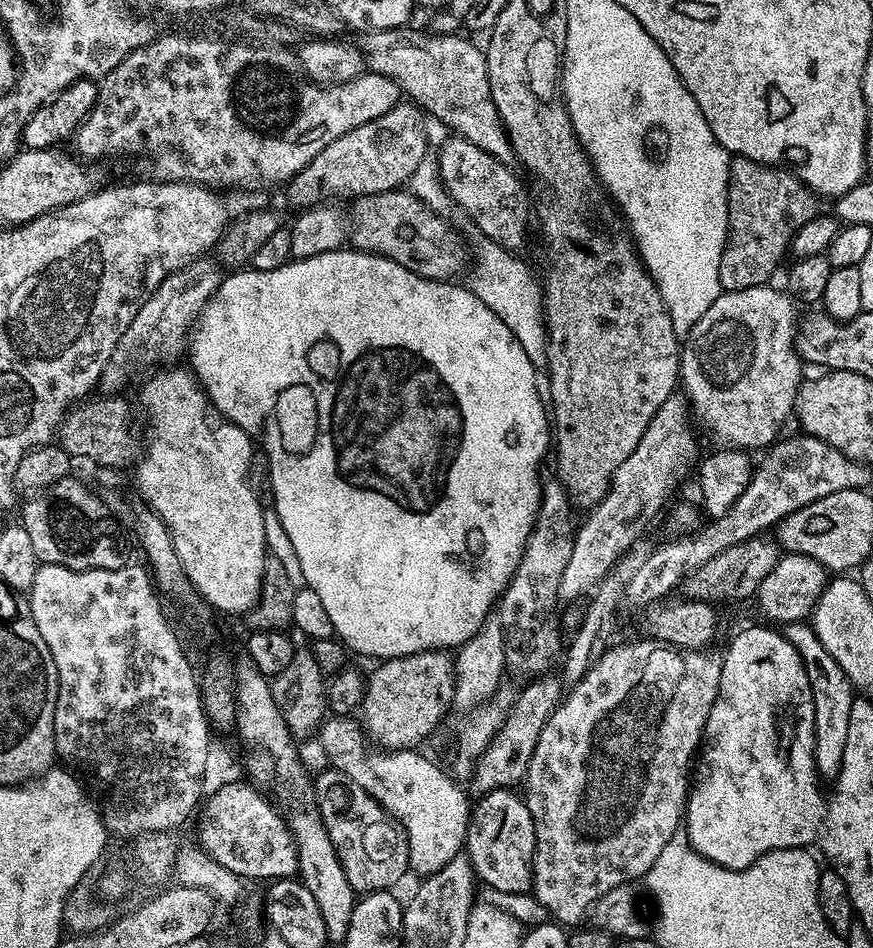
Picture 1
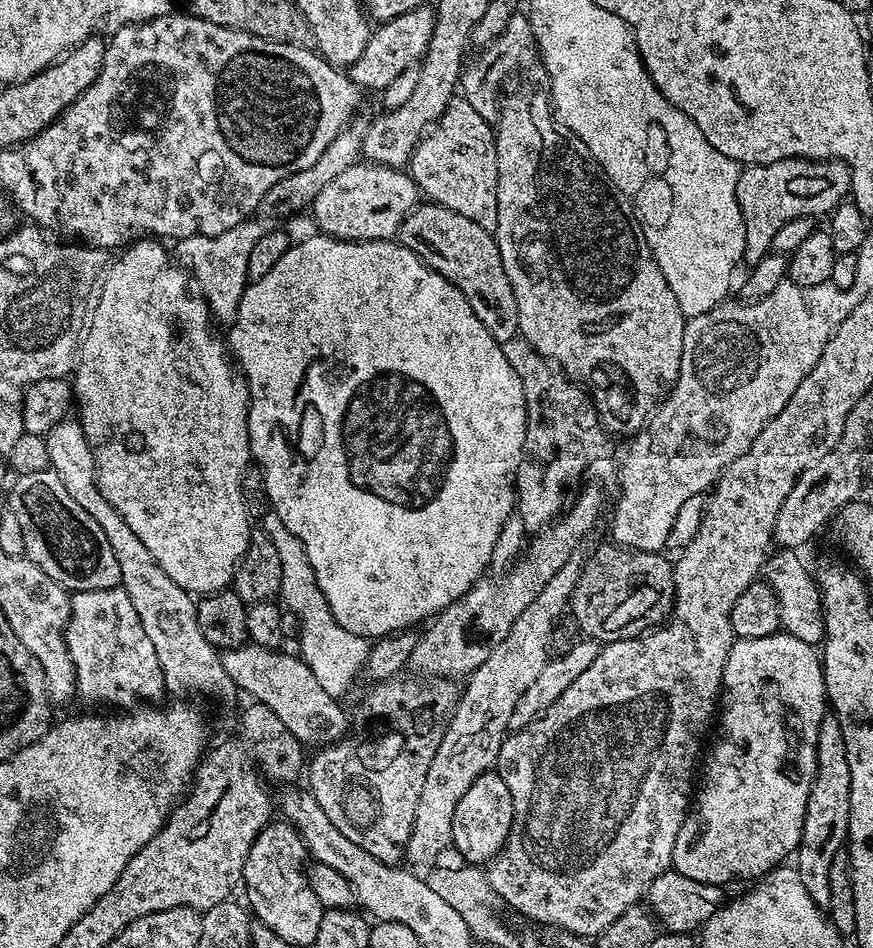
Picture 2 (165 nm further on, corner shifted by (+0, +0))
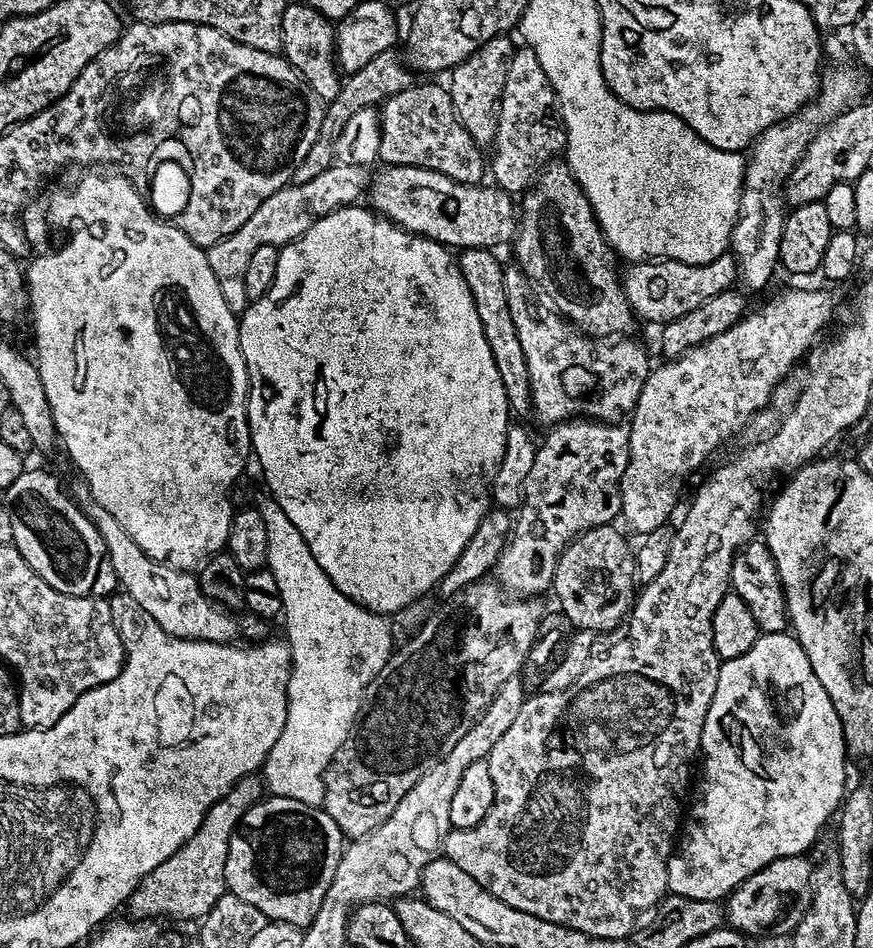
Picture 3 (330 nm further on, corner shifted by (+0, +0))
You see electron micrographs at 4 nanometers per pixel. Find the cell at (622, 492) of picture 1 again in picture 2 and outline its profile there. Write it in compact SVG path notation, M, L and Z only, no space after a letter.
M572 555L562 570L558 570L558 574L542 586L542 594L538 594L538 598L522 610L522 614L518 614L518 622L510 626L510 634L498 642L490 658L486 658L486 662L467 677L468 685L463 685L460 701L442 738L442 746L438 746L438 754L434 754L430 770L426 770L426 783L422 785L422 798L418 798L418 810L414 810L414 826L406 849L409 861L412 859L416 864L424 864L449 851L454 806L462 799L462 794L474 786L474 778L495 765L502 742L509 735L510 714L514 714L518 698L522 698L524 691L534 683L534 678L538 678L542 666L546 666L550 658L548 639L552 636L552 627L572 603L581 567L581 557Z

